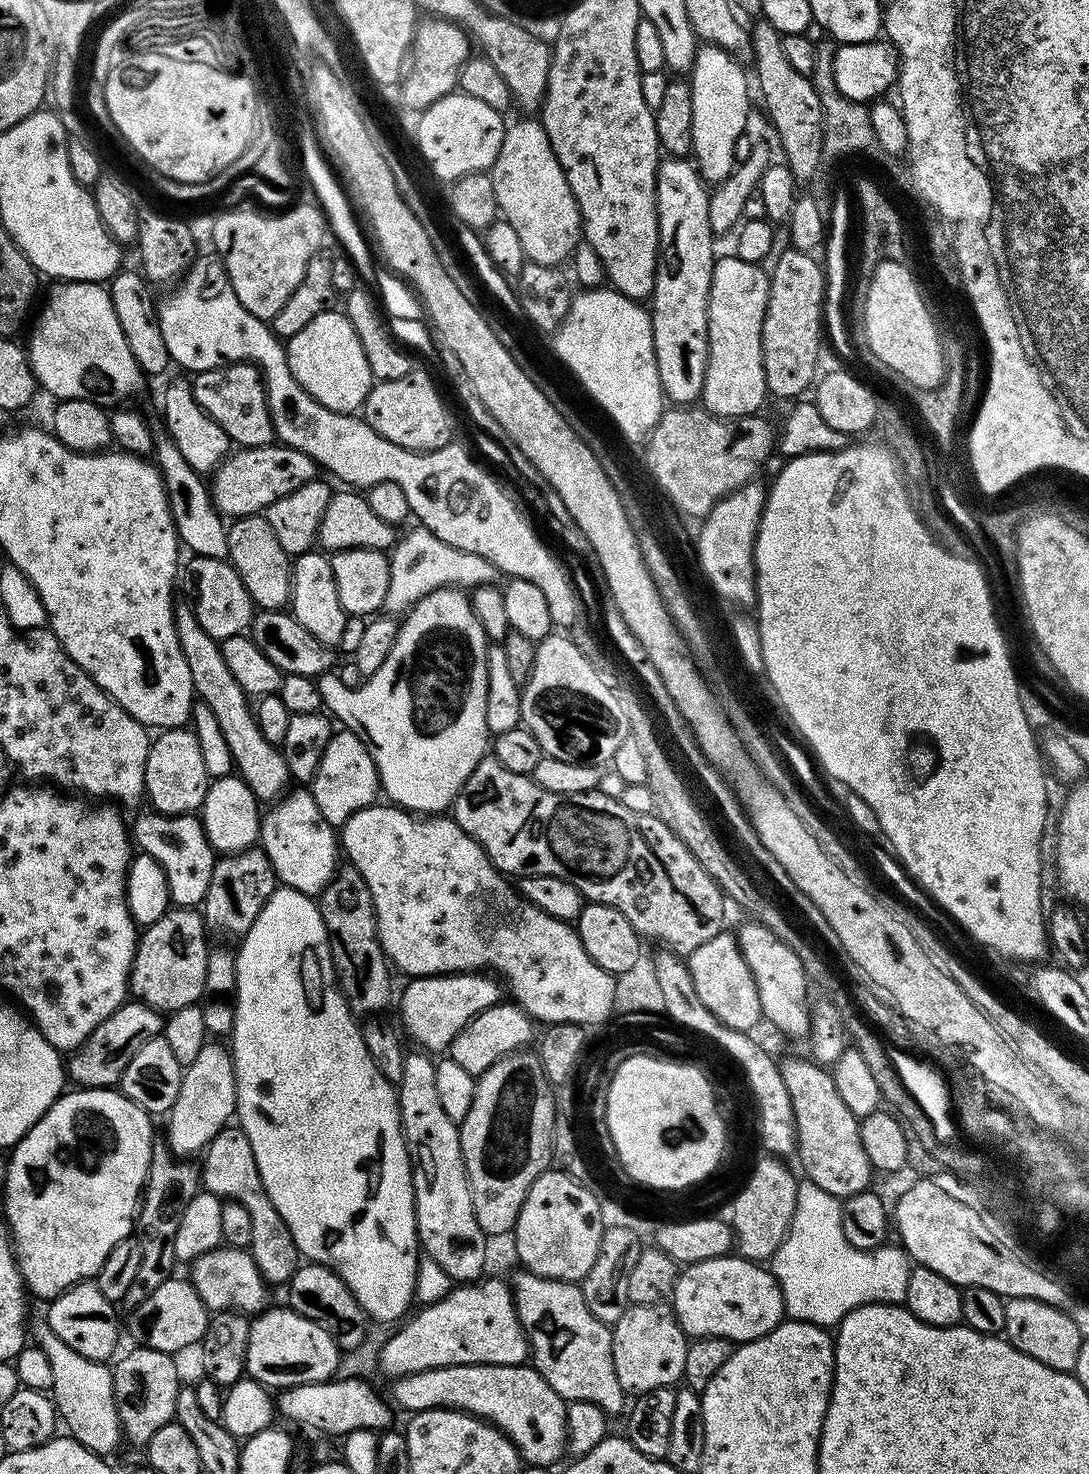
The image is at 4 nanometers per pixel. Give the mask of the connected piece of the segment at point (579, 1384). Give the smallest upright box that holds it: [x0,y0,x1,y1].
[510,1271,626,1418]

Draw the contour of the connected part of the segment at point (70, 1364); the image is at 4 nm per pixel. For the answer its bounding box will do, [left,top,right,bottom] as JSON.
[30,1320,122,1458]

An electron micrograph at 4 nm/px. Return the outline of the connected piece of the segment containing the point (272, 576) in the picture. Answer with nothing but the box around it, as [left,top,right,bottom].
[226,514,293,612]

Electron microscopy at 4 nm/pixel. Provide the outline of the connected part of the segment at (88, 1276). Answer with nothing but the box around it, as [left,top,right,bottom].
[2,1086,153,1302]

